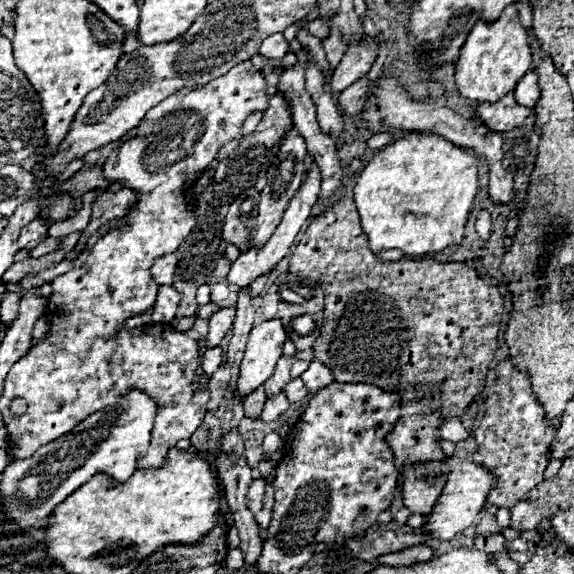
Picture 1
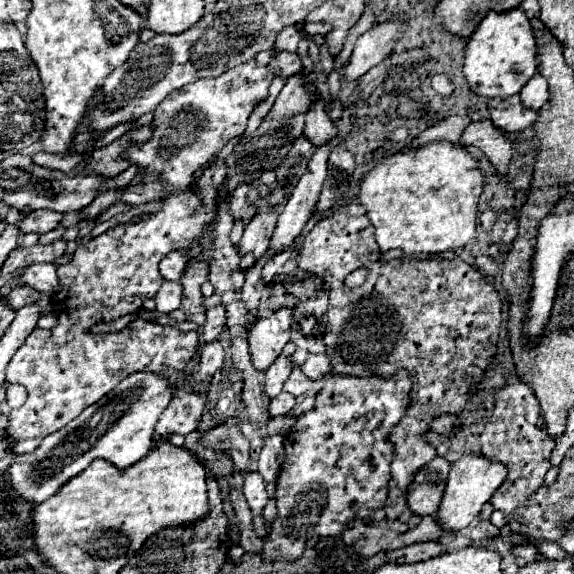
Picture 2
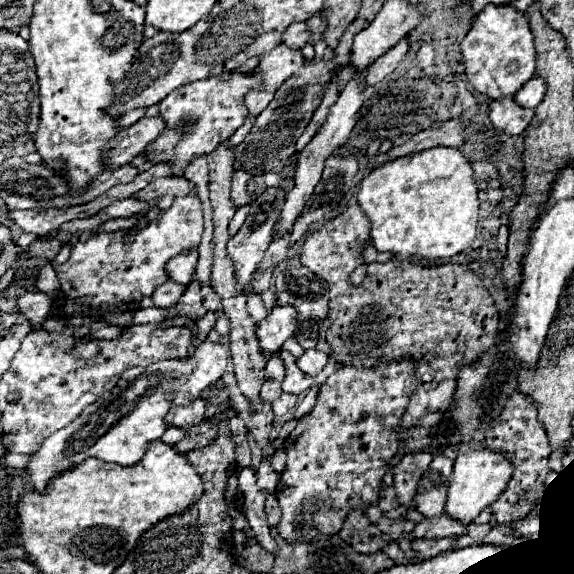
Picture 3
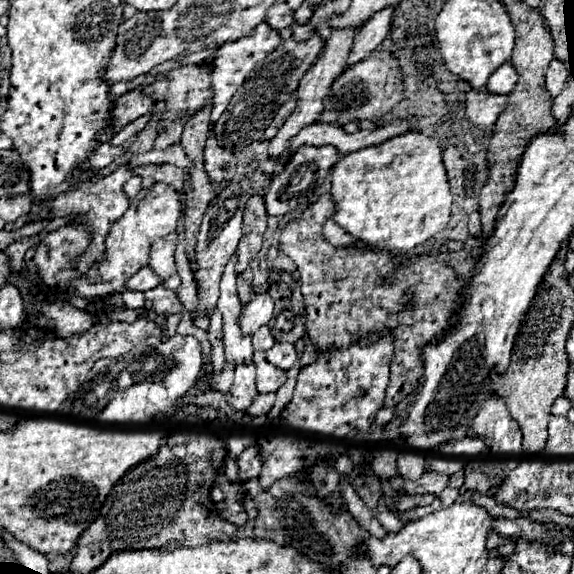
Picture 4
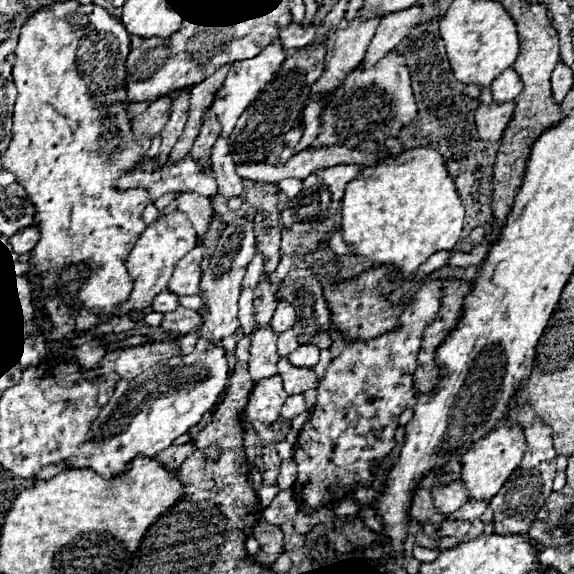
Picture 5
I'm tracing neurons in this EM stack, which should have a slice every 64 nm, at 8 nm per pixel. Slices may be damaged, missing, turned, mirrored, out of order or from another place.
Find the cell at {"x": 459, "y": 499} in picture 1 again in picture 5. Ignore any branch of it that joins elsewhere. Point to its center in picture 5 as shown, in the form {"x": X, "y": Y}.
{"x": 486, "y": 467}

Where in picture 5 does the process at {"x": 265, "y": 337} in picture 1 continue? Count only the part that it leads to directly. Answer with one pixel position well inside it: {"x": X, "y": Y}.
{"x": 283, "y": 319}

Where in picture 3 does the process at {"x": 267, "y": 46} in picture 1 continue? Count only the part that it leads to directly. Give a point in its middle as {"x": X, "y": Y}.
{"x": 300, "y": 34}

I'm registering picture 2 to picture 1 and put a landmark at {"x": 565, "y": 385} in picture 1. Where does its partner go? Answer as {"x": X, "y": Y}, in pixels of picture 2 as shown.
{"x": 568, "y": 387}

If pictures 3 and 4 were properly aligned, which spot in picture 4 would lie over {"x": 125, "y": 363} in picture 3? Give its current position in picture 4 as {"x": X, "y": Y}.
{"x": 98, "y": 356}

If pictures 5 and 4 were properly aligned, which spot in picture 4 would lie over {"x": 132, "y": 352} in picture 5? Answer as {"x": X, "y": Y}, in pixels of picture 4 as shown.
{"x": 109, "y": 330}

